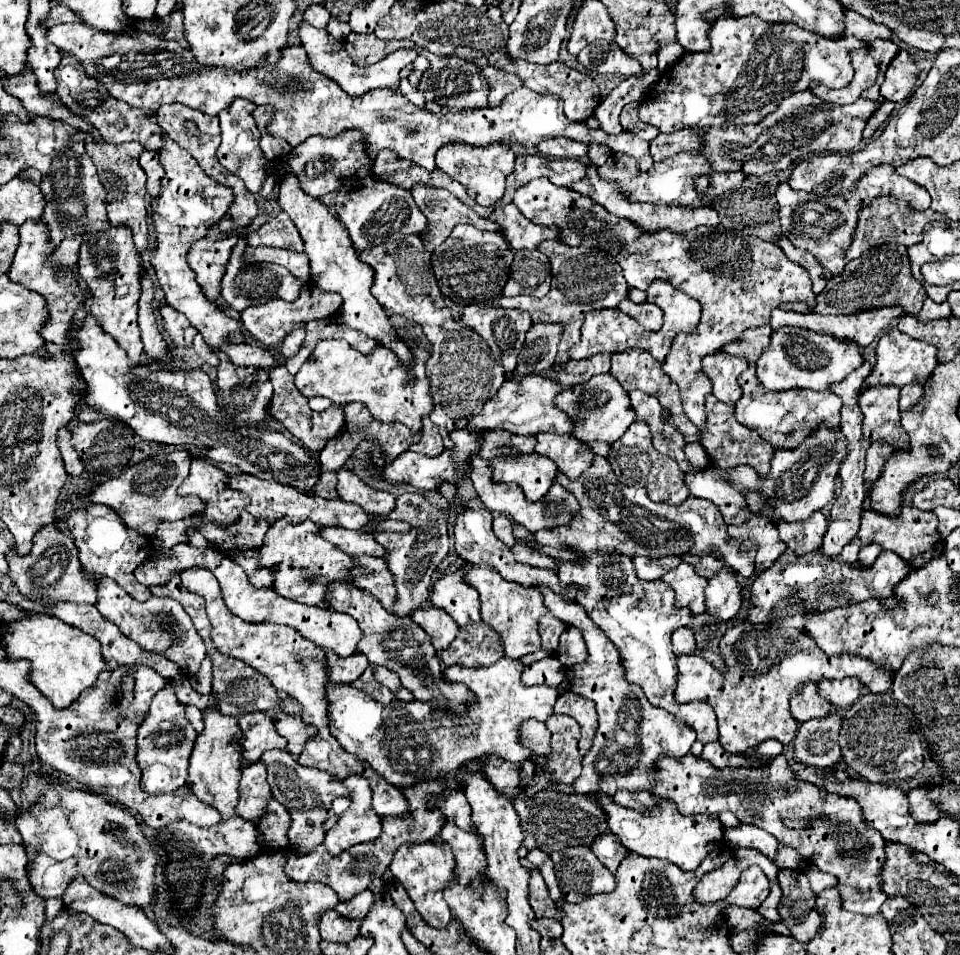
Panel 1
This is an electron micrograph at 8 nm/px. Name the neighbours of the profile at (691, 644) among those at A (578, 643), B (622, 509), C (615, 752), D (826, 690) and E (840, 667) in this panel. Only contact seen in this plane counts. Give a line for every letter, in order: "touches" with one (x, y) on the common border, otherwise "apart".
A: apart
B: apart
C: apart
D: apart
E: touches (687, 654)

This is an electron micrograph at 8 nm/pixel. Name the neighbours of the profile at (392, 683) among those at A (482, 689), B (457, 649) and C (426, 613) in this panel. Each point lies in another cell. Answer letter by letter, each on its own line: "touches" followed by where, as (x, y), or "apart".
A: touches (403, 700)
B: apart
C: apart

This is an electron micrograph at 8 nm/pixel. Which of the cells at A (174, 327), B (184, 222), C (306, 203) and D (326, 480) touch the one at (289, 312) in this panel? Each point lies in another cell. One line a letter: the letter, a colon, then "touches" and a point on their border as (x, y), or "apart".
A: apart
B: touches (240, 323)
C: touches (329, 291)
D: apart

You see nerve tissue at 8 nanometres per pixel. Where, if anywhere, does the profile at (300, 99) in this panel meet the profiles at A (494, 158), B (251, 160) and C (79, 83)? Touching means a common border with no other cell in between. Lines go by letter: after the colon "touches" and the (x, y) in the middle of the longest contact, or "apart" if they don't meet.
A: touches (465, 144)
B: touches (233, 101)
C: touches (104, 86)

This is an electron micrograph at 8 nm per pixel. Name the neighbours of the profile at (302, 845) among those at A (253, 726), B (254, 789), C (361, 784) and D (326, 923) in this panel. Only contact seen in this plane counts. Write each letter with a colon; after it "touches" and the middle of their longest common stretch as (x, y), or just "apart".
A: touches (271, 749)
B: touches (266, 777)
C: touches (345, 787)
D: apart

